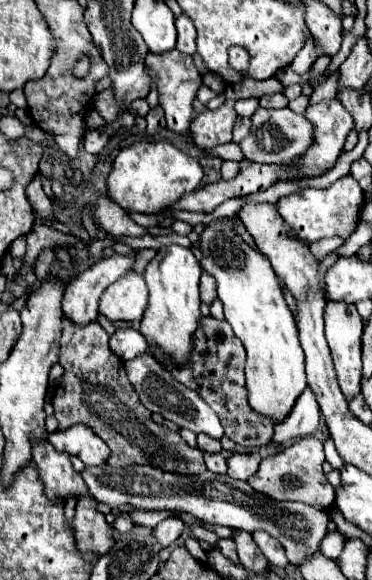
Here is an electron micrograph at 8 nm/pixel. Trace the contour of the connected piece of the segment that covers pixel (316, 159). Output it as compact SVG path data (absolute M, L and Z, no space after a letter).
M336 98L334 100L324 100L320 104L314 104L314 106L308 106L306 114L304 114L312 126L314 126L314 142L312 146L308 148L308 152L292 162L286 162L282 166L286 166L286 174L288 174L288 180L302 180L302 178L316 178L316 176L322 176L326 174L338 160L340 152L342 152L342 146L344 146L344 140L348 136L348 132L352 130L352 116L348 114L348 110L344 110L342 102L338 102Z

